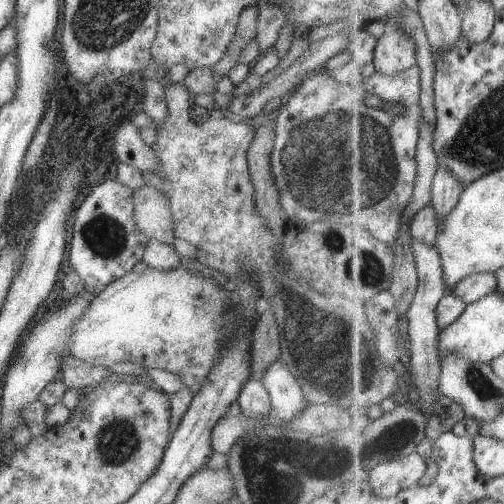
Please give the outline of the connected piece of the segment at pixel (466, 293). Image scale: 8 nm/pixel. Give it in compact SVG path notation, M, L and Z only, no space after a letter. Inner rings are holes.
M492 272L471 274L471 276L463 278L456 287L449 288L447 295L457 295L457 298L471 304L485 296L489 296L489 294L493 294L493 292L497 292L497 286L499 286L497 274Z

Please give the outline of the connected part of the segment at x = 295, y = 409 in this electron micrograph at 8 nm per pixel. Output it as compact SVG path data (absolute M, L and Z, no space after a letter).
M281 360L269 364L259 381L269 395L270 410L277 420L293 420L309 406L295 377Z

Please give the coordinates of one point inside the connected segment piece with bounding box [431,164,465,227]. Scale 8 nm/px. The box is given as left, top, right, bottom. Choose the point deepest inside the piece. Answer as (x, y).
(447, 188)

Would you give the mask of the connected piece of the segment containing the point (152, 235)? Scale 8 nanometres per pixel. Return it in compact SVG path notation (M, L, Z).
M141 186L131 194L131 204L134 204L135 226L151 240L158 240L171 245L175 236L171 232L171 214L169 201L153 186Z

